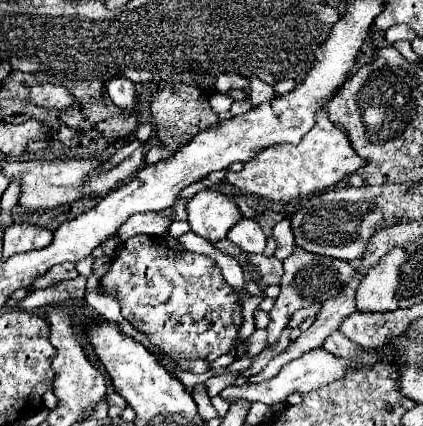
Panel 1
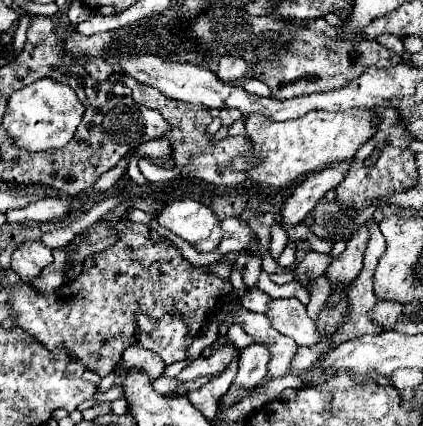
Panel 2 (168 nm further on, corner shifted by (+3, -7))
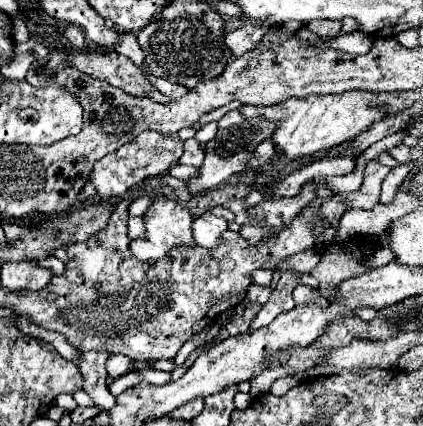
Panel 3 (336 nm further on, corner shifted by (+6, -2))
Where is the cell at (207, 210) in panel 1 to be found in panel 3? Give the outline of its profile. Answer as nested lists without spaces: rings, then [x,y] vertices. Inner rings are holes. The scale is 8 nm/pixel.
[[[156,196],[152,200],[152,204],[146,208],[142,218],[144,218],[144,226],[146,226],[146,236],[130,240],[130,252],[138,260],[142,260],[142,262],[158,260],[158,258],[164,258],[164,254],[168,254],[176,246],[194,244],[192,242],[192,222],[194,222],[194,218],[192,218],[192,214],[188,212],[188,208],[182,202],[168,200],[164,196]]]

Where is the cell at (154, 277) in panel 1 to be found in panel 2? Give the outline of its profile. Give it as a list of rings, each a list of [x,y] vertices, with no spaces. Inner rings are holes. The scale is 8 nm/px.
[[[137,311],[135,321],[137,321],[135,329],[137,341],[145,349],[157,353],[165,361],[165,365],[187,359],[189,345],[201,337],[201,333],[191,335],[187,331],[187,323],[183,323],[183,315],[175,311],[159,319],[151,319],[147,313]]]

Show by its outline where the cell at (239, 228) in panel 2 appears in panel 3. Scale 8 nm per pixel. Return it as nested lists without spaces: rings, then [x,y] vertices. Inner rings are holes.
[[[206,212],[200,218],[196,218],[192,224],[194,244],[208,246],[208,248],[218,246],[218,238],[226,228],[228,228],[228,222],[224,218],[218,218],[218,216],[212,216],[210,212]]]

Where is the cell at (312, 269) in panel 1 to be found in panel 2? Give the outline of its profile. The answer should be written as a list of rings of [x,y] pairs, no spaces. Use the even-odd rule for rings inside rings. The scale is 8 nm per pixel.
[[[251,343],[249,347],[241,349],[239,373],[235,377],[237,385],[255,387],[267,375],[267,363],[271,359],[271,351],[267,351],[265,343]]]

